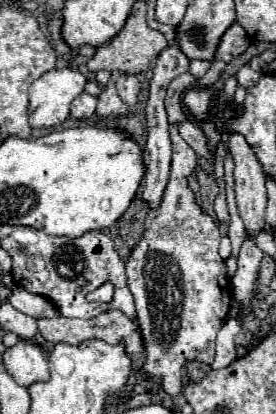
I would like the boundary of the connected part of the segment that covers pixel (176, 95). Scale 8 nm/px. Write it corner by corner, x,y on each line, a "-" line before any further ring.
213,61
201,79
191,73
183,73
167,87
165,109
173,141
171,177
157,215
147,223
141,241
125,263
146,351
145,371
161,377
163,389
169,395
177,395
181,391
181,373
187,361
213,361
215,337
231,307
227,269
219,255
221,229
217,219
197,205
195,193
189,189
187,177
195,171
197,157
177,131
179,123
187,119
181,103
183,93
193,87
211,87
223,69
223,61

